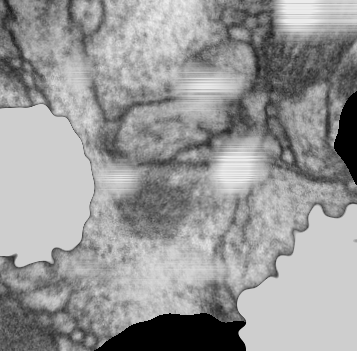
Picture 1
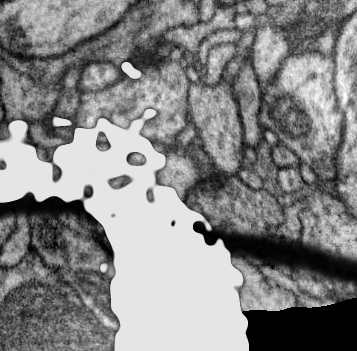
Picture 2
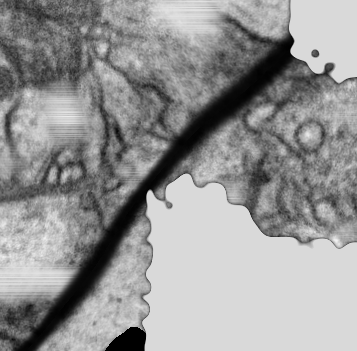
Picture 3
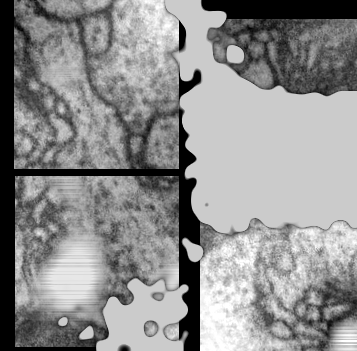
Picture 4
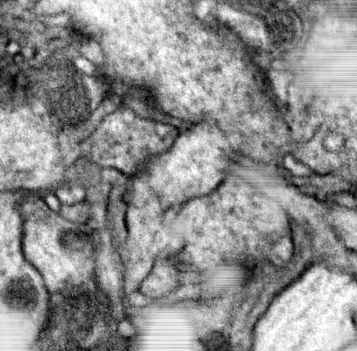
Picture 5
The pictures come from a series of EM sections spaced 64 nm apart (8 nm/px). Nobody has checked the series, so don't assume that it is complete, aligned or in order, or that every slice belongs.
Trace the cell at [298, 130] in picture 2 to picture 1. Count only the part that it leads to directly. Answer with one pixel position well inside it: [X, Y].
[304, 120]

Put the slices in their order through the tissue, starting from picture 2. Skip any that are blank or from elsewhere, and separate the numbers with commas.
2, 5, 3, 4, 1

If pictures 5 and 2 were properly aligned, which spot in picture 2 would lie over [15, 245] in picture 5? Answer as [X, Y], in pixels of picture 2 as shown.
[350, 134]

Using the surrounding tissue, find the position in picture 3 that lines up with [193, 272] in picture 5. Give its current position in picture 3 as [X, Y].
[167, 69]

